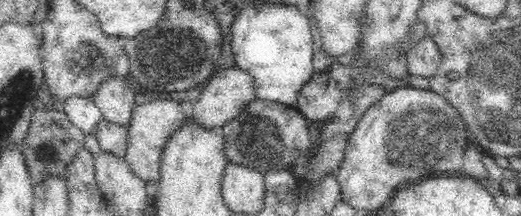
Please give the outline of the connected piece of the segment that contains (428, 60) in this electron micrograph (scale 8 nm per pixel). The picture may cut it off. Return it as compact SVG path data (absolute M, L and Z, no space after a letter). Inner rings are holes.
M428 31L406 53L408 73L423 75L429 81L437 72L441 61L442 52L438 52L438 44L434 44L434 37L430 36Z

